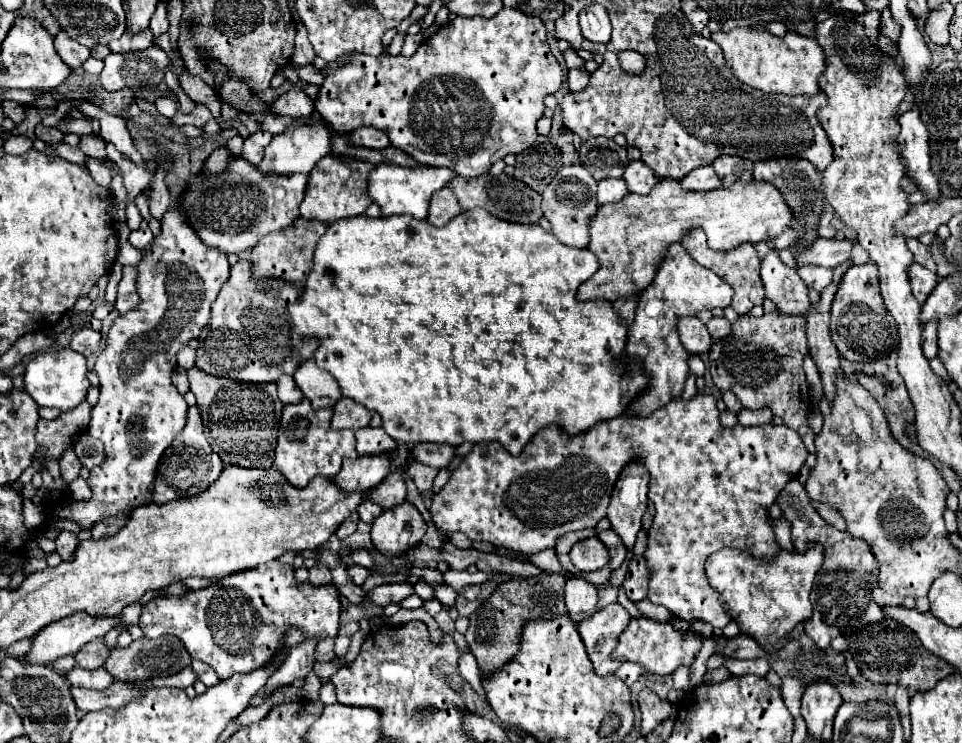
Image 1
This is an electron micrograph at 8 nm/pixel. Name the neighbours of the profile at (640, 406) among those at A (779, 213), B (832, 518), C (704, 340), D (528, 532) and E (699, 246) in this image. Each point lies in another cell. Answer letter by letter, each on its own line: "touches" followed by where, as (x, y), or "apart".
A: touches (659, 266)
B: apart
C: touches (678, 332)
D: touches (654, 410)
E: touches (710, 270)

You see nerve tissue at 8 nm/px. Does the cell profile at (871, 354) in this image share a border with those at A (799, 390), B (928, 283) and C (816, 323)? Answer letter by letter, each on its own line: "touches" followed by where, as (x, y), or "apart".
A: apart
B: apart
C: touches (830, 313)

